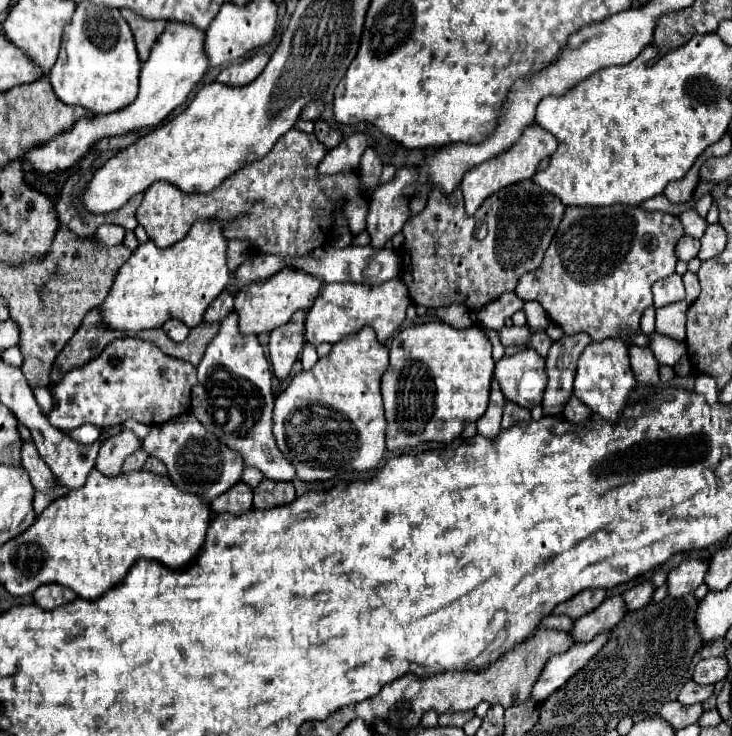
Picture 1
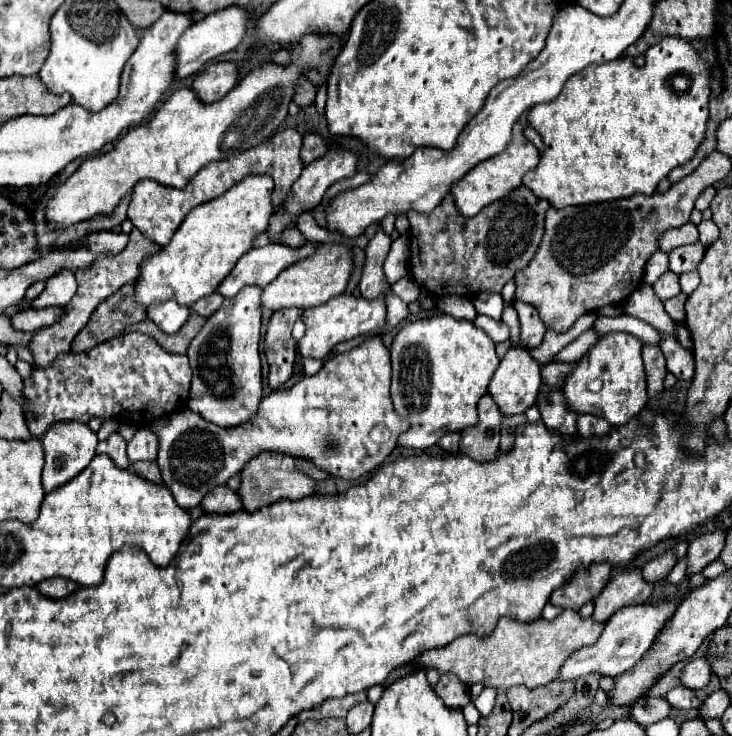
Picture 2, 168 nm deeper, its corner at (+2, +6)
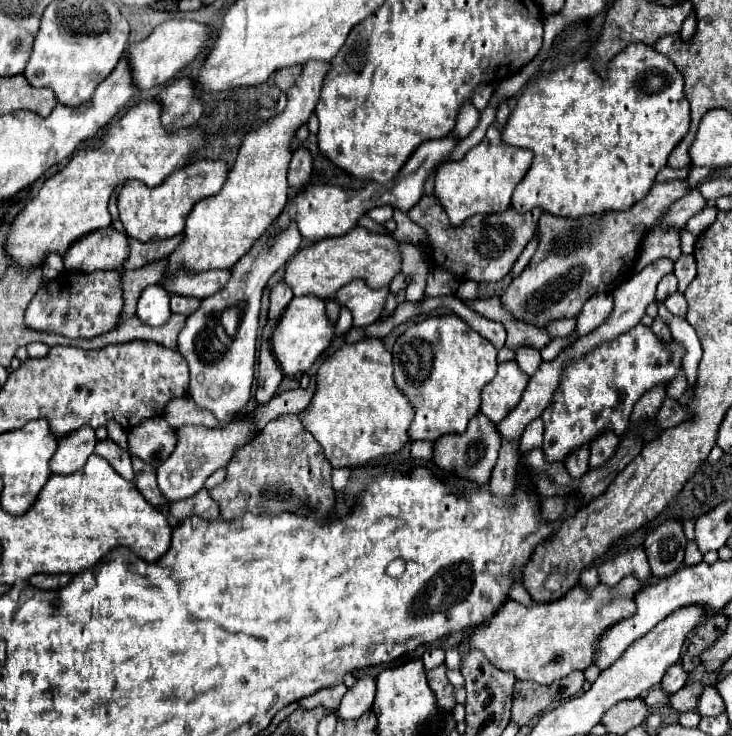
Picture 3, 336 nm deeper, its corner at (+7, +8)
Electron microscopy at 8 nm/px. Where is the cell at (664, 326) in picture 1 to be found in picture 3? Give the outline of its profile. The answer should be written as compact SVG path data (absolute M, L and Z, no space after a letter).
M674 292L674 294L670 294L670 296L664 300L664 304L666 304L666 308L668 308L674 316L686 316L688 304L686 304L682 292Z

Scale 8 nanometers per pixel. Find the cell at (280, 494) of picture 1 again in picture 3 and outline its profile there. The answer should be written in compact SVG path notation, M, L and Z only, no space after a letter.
M284 414L266 424L266 428L244 448L240 448L226 468L226 480L210 490L210 496L220 504L220 518L234 520L244 512L266 514L266 512L300 512L300 508L312 508L316 514L328 514L334 506L334 488L330 484L332 466L326 460L318 442L302 428L296 414Z

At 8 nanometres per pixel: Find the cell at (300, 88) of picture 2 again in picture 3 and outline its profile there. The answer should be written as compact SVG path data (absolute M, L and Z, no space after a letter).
M300 64L290 66L290 68L284 68L284 70L278 70L276 72L276 84L278 84L278 88L284 90L284 92L288 92L294 86L294 82L296 82L296 78L300 74L302 74L302 66Z

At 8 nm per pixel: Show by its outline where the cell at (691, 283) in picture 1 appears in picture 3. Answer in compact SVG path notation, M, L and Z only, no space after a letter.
M682 254L678 260L676 260L676 266L674 266L674 274L678 278L678 290L684 292L684 288L696 278L696 260L694 256L686 256Z

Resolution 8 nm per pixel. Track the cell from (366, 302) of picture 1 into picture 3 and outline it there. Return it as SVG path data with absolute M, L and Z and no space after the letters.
M300 296L292 298L288 308L284 310L280 324L272 334L272 352L286 376L294 376L298 372L308 372L316 358L330 346L336 336L336 322L328 318L326 304L318 296Z

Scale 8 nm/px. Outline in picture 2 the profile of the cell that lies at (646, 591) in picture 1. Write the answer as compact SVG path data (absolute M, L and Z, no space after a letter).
M667 550L665 554L649 560L649 562L643 566L643 576L645 576L645 580L649 580L649 582L663 580L663 578L667 578L667 574L673 570L675 564L677 564L677 554L675 554L675 550Z

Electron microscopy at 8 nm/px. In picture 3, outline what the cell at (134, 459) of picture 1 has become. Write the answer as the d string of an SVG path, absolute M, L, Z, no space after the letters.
M164 418L144 420L128 432L130 456L142 458L146 464L158 468L174 450L176 428L168 426Z

